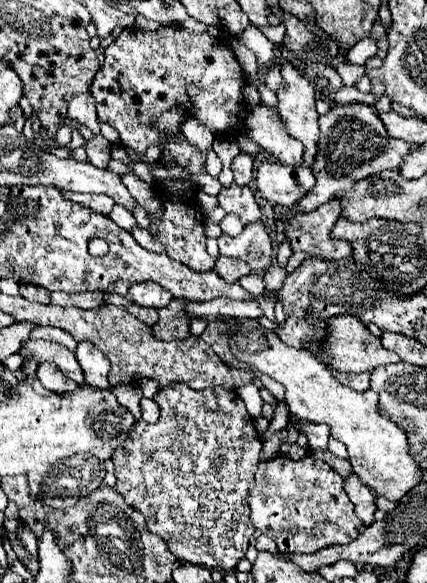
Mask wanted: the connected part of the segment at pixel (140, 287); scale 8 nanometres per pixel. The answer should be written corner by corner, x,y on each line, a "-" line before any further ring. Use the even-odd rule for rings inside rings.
152,281
136,283
136,285
130,287
128,293
132,295
134,303
138,303
142,307
154,307
154,309
162,309
172,299
172,295
166,289
162,289
160,285
152,283

